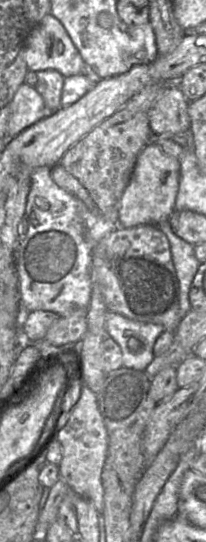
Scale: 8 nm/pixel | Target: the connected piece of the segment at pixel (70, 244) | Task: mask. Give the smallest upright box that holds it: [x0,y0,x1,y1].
[16,166,119,315]

